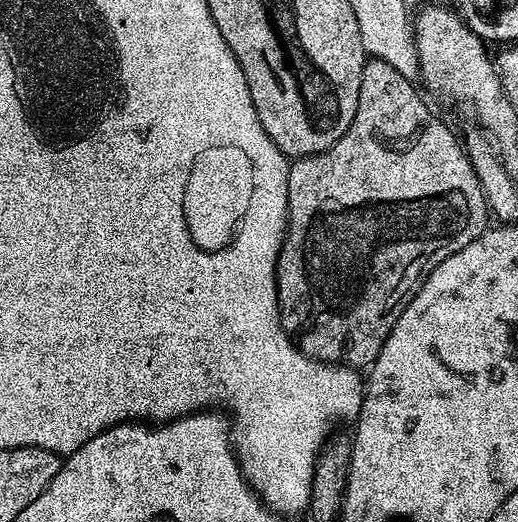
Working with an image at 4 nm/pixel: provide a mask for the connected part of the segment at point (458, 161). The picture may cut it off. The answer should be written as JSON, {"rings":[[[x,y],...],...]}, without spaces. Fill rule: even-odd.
{"rings":[[[369,57],[362,68],[362,88],[358,92],[358,112],[350,128],[333,146],[317,154],[295,159],[288,168],[288,229],[284,235],[284,248],[276,261],[276,287],[278,288],[278,308],[282,328],[292,336],[296,347],[315,362],[340,364],[353,368],[368,368],[375,362],[382,344],[390,336],[398,316],[406,312],[406,304],[422,288],[422,284],[454,252],[466,248],[470,240],[482,236],[490,226],[488,202],[484,199],[478,176],[464,152],[461,139],[438,115],[420,99],[415,90],[413,79],[402,76],[398,70],[384,60]]]}

